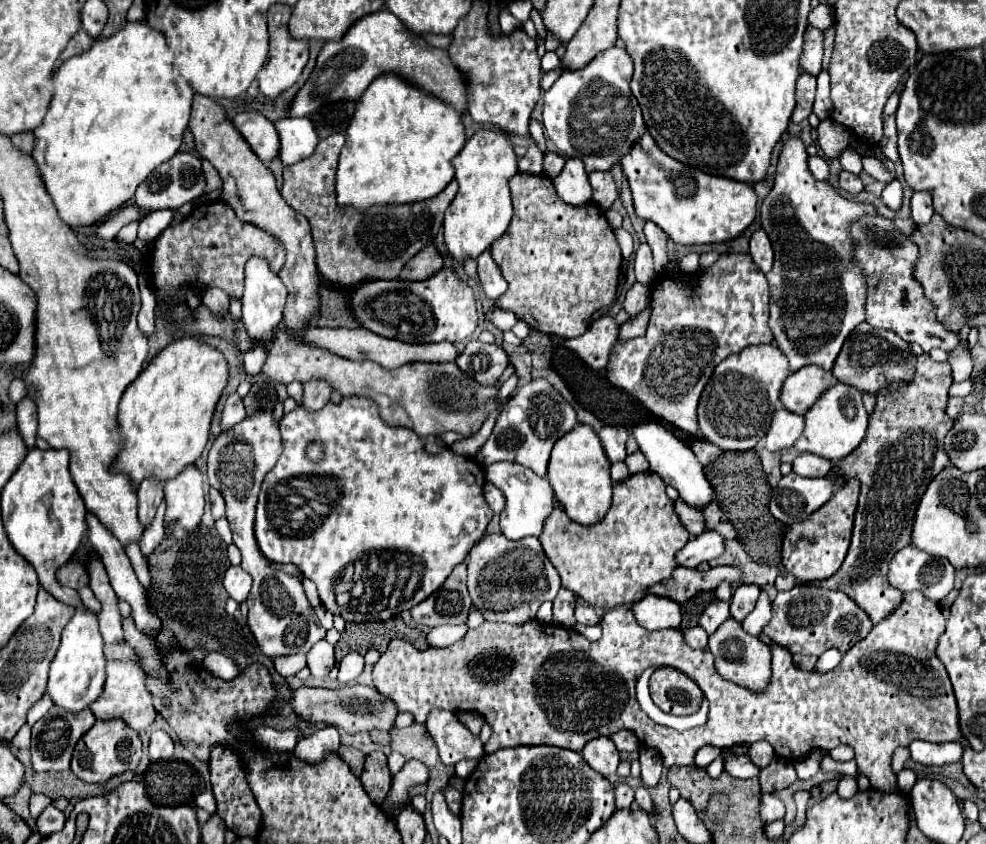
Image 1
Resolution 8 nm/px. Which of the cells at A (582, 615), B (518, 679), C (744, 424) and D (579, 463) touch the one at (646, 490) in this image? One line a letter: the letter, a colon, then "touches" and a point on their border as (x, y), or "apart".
A: touches (591, 605)
B: touches (614, 607)
C: apart
D: touches (579, 522)

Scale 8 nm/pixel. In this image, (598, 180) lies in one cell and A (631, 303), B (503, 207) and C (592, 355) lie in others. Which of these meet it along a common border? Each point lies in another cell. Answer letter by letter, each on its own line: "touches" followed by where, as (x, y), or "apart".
A: apart
B: apart
C: apart

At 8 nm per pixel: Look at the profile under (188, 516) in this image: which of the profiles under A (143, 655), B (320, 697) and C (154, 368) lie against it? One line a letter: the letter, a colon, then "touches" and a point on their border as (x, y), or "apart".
A: apart
B: apart
C: touches (179, 472)

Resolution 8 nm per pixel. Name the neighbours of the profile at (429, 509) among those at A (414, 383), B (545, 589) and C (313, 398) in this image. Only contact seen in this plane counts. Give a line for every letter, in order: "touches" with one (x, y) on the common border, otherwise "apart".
A: touches (386, 421)
B: touches (472, 547)
C: touches (314, 409)

